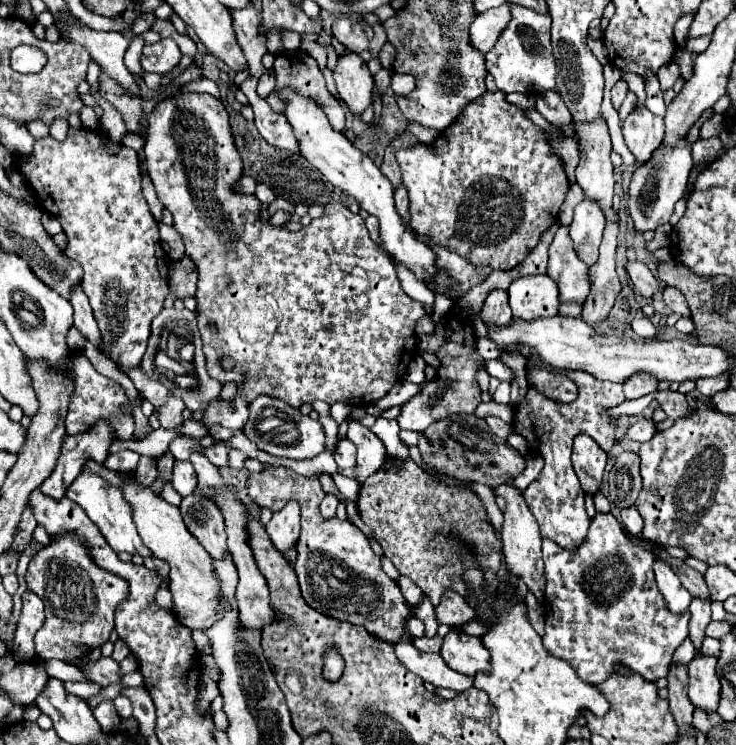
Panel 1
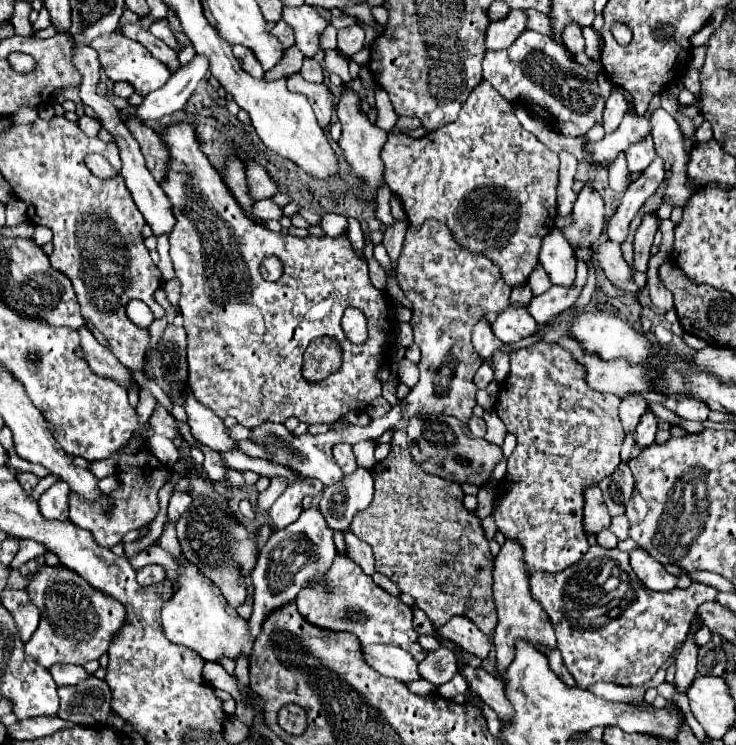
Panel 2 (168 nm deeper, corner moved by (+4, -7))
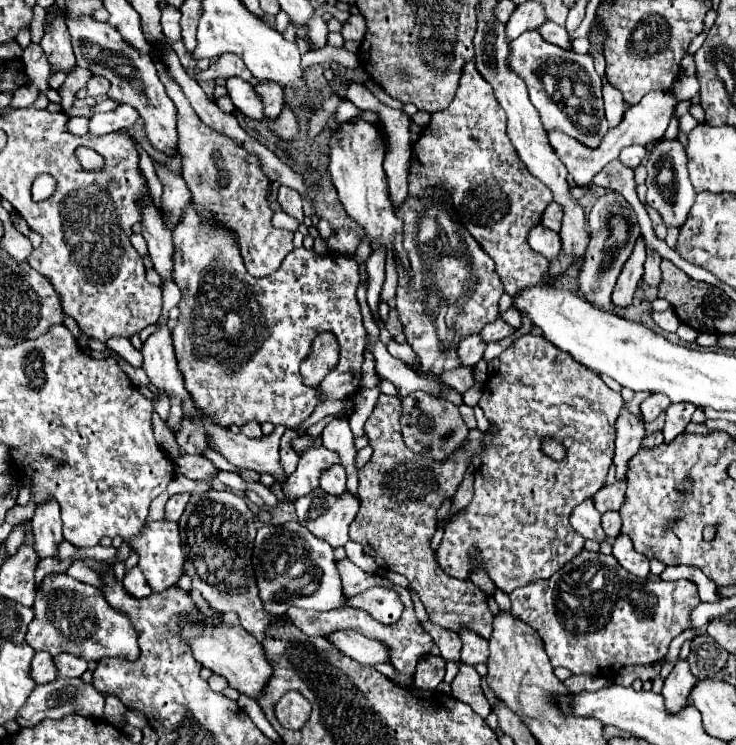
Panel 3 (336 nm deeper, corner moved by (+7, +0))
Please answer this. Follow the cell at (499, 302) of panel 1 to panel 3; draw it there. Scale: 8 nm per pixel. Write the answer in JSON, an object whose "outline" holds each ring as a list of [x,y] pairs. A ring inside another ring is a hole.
{"outline":[[[470,335],[470,337],[464,337],[458,345],[458,359],[460,359],[460,365],[464,367],[470,367],[470,365],[476,365],[480,359],[482,359],[482,353],[484,353],[486,345],[482,345],[482,339],[478,335]]]}

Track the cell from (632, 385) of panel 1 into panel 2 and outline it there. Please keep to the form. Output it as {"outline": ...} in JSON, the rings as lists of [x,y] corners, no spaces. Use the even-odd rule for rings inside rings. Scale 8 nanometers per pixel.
{"outline":[[[631,394],[631,396],[621,400],[619,418],[623,422],[625,432],[635,434],[635,426],[639,422],[639,418],[645,414],[645,410],[647,410],[647,402],[645,402],[645,398],[641,394]]]}

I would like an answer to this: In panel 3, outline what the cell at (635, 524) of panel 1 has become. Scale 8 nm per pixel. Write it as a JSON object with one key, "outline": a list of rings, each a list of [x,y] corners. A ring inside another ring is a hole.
{"outline":[[[616,511],[604,513],[602,515],[602,529],[604,529],[606,537],[610,537],[610,539],[618,537],[618,533],[620,533],[620,513],[616,513]]]}

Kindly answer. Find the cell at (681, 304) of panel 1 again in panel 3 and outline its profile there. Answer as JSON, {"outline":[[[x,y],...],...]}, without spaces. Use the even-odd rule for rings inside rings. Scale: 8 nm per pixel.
{"outline":[[[648,249],[646,251],[648,255],[646,255],[646,263],[644,263],[644,281],[648,283],[648,285],[654,285],[654,287],[658,287],[658,281],[660,281],[660,261],[662,261],[662,257],[656,253],[656,251],[652,251],[652,249]]]}

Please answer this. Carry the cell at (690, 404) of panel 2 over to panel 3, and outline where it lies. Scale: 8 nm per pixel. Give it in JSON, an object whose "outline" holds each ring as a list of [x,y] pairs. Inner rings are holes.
{"outline":[[[672,403],[672,405],[666,409],[666,425],[664,425],[664,429],[662,429],[664,441],[672,441],[672,439],[676,439],[680,433],[684,433],[684,429],[686,429],[686,425],[690,423],[694,411],[696,411],[694,405],[686,405],[686,403],[674,405],[674,403]]]}

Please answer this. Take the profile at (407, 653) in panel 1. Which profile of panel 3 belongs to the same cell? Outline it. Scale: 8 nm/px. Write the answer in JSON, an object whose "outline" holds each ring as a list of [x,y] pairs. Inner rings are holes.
{"outline":[[[336,631],[326,635],[326,639],[346,657],[362,663],[362,665],[376,665],[386,663],[388,653],[386,647],[380,641],[370,641],[368,637],[356,633],[356,631]]]}

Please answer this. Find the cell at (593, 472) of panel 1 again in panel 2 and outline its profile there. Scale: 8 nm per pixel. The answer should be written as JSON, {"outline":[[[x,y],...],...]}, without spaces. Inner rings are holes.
{"outline":[[[589,484],[585,488],[585,518],[583,518],[585,532],[597,534],[599,530],[607,528],[609,524],[611,524],[611,516],[605,508],[601,488],[599,488],[599,484]]]}

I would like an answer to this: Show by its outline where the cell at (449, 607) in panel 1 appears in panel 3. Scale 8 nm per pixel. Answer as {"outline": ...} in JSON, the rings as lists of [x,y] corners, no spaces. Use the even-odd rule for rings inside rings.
{"outline":[[[468,629],[462,631],[462,653],[460,661],[466,665],[476,665],[476,663],[486,663],[488,661],[488,649],[486,649],[486,639],[478,637],[476,633],[470,633]]]}

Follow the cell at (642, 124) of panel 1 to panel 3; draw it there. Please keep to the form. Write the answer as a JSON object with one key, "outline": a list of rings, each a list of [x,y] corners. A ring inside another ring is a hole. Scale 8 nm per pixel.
{"outline":[[[634,145],[634,147],[622,149],[622,153],[620,153],[618,159],[620,159],[622,165],[626,165],[630,169],[636,169],[640,165],[640,161],[644,159],[644,155],[646,155],[646,149],[642,145]]]}

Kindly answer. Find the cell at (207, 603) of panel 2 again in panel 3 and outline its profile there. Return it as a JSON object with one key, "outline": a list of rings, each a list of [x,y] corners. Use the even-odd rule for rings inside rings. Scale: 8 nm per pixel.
{"outline":[[[202,615],[202,625],[188,625],[184,629],[184,637],[190,637],[190,643],[194,645],[194,649],[192,649],[194,659],[202,667],[208,667],[216,675],[224,677],[228,681],[228,685],[234,687],[238,693],[252,697],[254,701],[258,701],[262,697],[262,693],[272,677],[272,667],[264,655],[262,645],[250,633],[246,633],[240,625],[226,627],[220,623],[218,627],[214,627],[212,621],[208,621]]]}

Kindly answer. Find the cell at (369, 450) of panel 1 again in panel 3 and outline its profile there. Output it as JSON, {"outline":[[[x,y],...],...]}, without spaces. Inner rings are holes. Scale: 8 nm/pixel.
{"outline":[[[320,487],[294,501],[298,523],[334,549],[344,547],[350,541],[348,525],[354,521],[358,505],[360,501],[350,497],[350,493],[338,501],[338,497],[330,497]]]}

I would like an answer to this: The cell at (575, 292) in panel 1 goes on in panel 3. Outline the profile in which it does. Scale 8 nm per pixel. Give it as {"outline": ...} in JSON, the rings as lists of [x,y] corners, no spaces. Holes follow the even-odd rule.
{"outline":[[[536,225],[530,229],[528,243],[534,251],[546,255],[548,259],[558,257],[558,253],[560,253],[560,235],[542,227],[542,225]]]}

